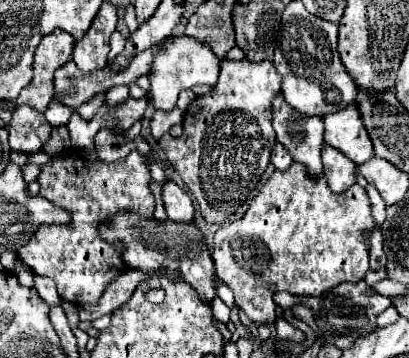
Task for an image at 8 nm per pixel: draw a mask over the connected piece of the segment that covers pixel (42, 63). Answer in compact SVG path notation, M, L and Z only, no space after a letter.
M56 30L38 44L32 84L22 90L16 104L30 104L38 112L46 110L46 106L54 98L54 72L68 60L72 60L74 42L76 40L70 34L62 34L62 30Z

